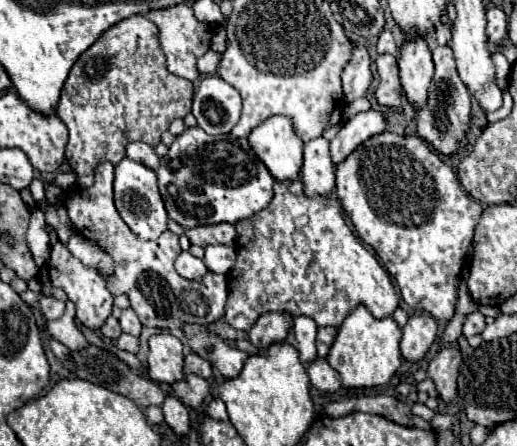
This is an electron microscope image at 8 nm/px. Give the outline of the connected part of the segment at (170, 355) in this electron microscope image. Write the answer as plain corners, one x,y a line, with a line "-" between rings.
155,334
149,338
147,376
159,384
175,384
185,378
183,352
179,338
171,334

